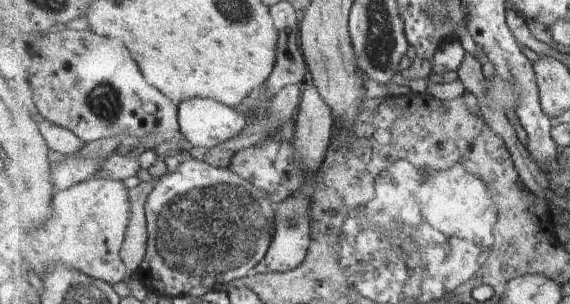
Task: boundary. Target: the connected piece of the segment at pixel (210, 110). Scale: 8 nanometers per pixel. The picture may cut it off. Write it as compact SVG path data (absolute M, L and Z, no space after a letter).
M188 98L177 105L182 133L194 147L219 146L248 125L244 114L214 98Z

